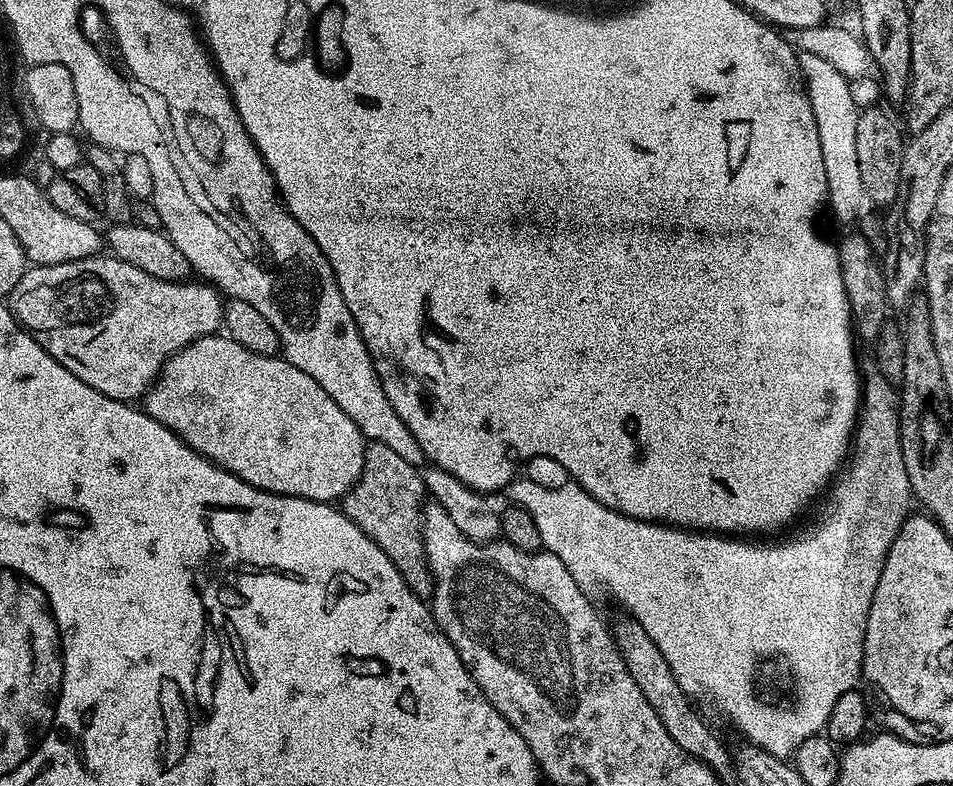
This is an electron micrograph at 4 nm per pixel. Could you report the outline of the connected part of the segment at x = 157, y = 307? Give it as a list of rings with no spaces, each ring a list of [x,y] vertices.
[[[97,254],[74,262],[41,264],[29,267],[23,278],[18,282],[18,286],[14,286],[14,290],[10,293],[10,307],[21,328],[29,332],[59,364],[66,366],[66,370],[70,370],[70,374],[74,374],[74,378],[82,378],[82,382],[86,382],[86,386],[94,386],[94,390],[98,390],[115,400],[136,402],[152,387],[152,383],[160,375],[160,369],[163,368],[164,361],[173,352],[185,348],[187,344],[194,342],[199,336],[213,335],[221,327],[225,308],[225,301],[222,299],[221,293],[211,283],[192,283],[182,280],[159,280],[150,274],[146,274],[146,270],[138,270],[138,266],[130,266],[130,262],[122,262],[117,256]]]

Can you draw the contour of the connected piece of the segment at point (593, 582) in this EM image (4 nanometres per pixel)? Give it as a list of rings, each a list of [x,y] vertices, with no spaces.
[[[869,366],[862,372],[862,395],[860,398],[860,415],[856,421],[856,431],[852,437],[850,455],[843,465],[842,471],[835,477],[831,485],[832,497],[824,508],[824,517],[813,528],[804,528],[785,540],[780,538],[737,538],[732,534],[715,532],[697,532],[690,528],[673,528],[670,524],[655,524],[652,520],[635,520],[615,508],[602,506],[600,500],[594,499],[579,484],[569,482],[566,486],[558,486],[558,490],[550,490],[546,486],[538,486],[527,478],[517,478],[507,485],[506,493],[513,505],[519,505],[534,518],[534,523],[541,534],[543,547],[562,558],[562,566],[570,570],[574,582],[583,592],[595,593],[596,587],[605,588],[622,607],[627,615],[636,620],[646,630],[662,652],[670,669],[674,672],[678,685],[691,698],[705,696],[716,703],[716,708],[724,716],[732,719],[732,724],[744,735],[747,743],[755,744],[764,752],[781,758],[791,757],[802,746],[802,742],[811,740],[813,736],[823,733],[828,726],[828,719],[834,710],[834,702],[845,699],[855,684],[862,680],[864,666],[864,635],[869,610],[874,598],[874,590],[882,578],[882,566],[886,562],[886,554],[914,508],[914,497],[910,478],[906,478],[906,462],[902,462],[902,442],[900,441],[900,393],[893,381],[887,380],[879,368]]]

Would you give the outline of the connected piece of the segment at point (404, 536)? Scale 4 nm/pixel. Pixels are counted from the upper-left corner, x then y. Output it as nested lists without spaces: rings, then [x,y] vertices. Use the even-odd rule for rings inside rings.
[[[375,442],[369,443],[364,449],[364,465],[362,474],[358,482],[342,497],[342,510],[362,534],[366,534],[378,546],[382,546],[382,554],[398,566],[398,570],[404,575],[406,586],[418,597],[418,599],[428,602],[431,601],[432,591],[436,588],[436,583],[432,577],[432,571],[428,565],[428,555],[424,549],[424,530],[422,527],[422,513],[426,503],[426,491],[420,468],[417,465],[406,462],[406,458],[394,454],[390,446],[382,446]]]

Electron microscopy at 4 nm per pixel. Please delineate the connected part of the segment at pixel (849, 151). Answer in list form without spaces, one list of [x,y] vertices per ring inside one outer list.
[[[802,52],[798,59],[800,74],[804,77],[804,88],[808,91],[808,101],[814,110],[814,122],[818,122],[818,146],[822,146],[822,166],[826,166],[827,203],[832,203],[838,219],[855,221],[858,210],[865,207],[866,197],[857,153],[857,129],[861,109],[856,108],[853,85],[847,76],[834,70],[834,66],[826,62],[826,58],[818,58],[818,54]]]

